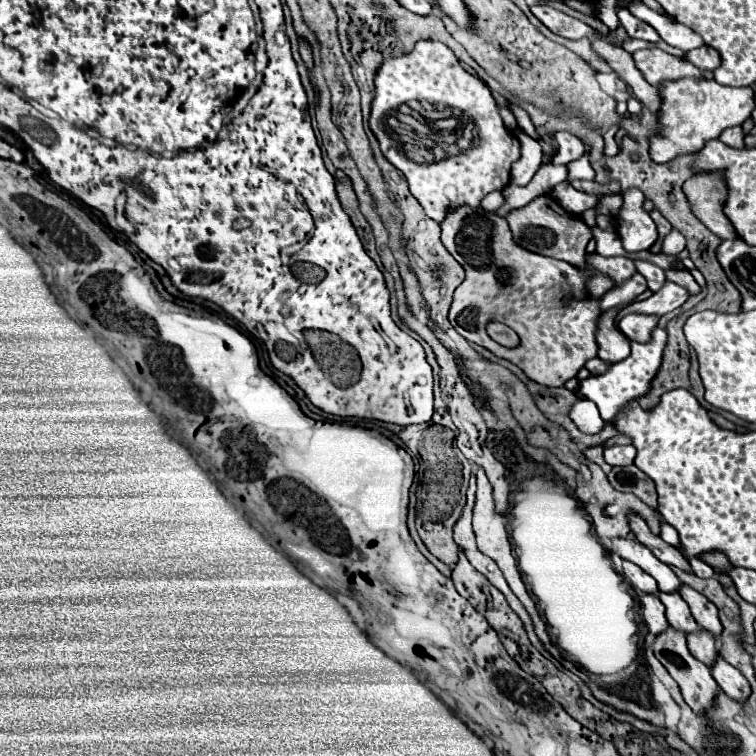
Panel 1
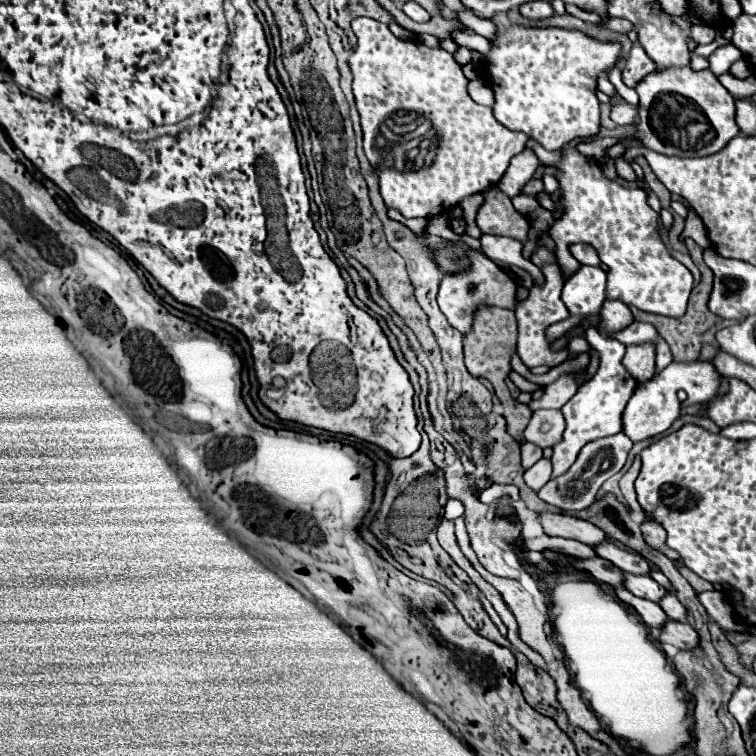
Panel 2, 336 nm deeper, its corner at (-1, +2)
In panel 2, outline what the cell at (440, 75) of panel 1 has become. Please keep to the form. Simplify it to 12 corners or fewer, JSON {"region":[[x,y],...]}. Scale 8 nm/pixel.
{"region":[[356,18],[348,58],[384,204],[432,218],[528,136],[450,52]]}

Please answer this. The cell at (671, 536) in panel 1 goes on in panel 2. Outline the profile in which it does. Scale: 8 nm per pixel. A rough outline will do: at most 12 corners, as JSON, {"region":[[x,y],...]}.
{"region":[[702,592],[708,616],[730,632],[746,630],[720,592]]}

